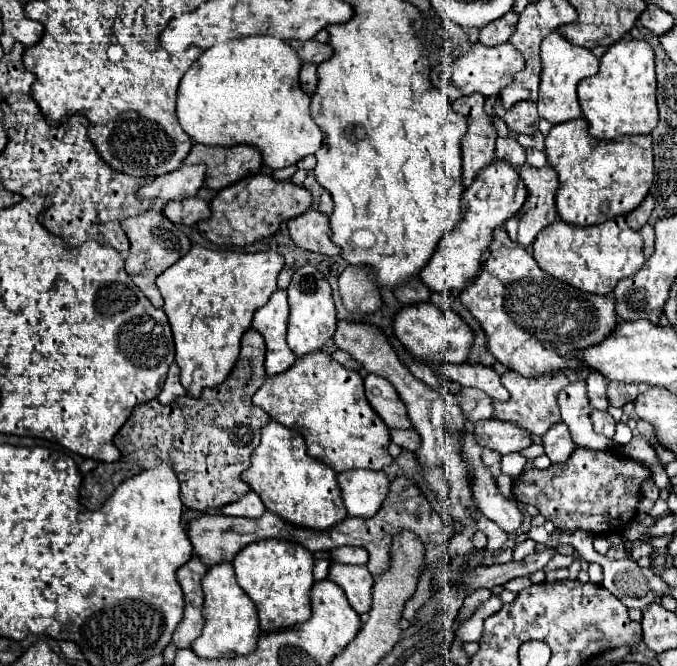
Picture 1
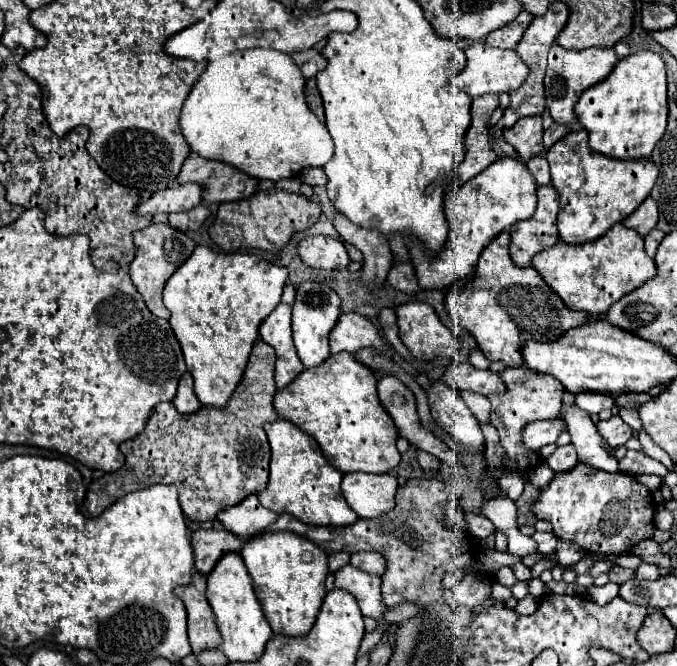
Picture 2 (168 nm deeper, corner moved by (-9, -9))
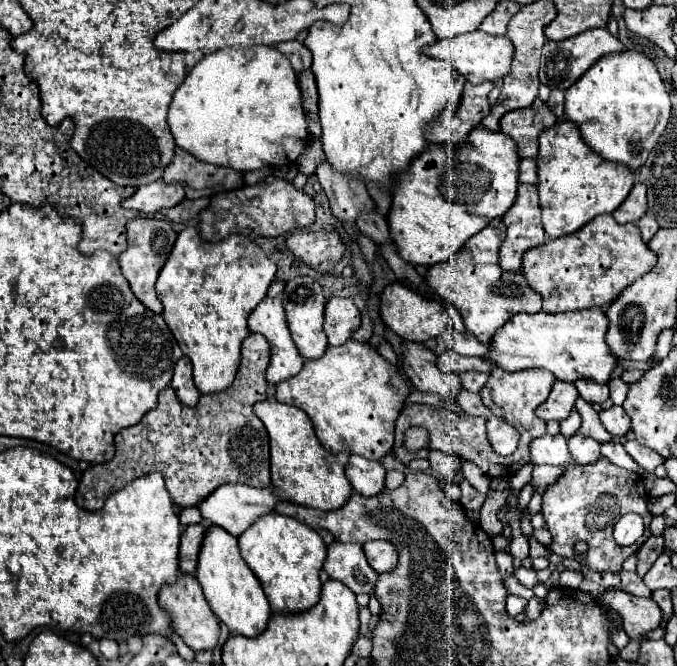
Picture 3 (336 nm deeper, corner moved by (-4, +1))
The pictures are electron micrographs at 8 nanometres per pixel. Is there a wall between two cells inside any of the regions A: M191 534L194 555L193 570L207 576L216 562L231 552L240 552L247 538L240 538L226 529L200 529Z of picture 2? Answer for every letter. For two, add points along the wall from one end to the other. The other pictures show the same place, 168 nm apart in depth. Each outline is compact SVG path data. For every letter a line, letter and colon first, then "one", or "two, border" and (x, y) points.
A: one

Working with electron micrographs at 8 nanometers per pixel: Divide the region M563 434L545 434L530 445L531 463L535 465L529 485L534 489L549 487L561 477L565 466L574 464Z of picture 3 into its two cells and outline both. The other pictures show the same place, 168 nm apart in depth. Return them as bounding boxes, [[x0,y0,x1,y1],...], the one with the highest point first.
[[530,434,574,466],[529,464,564,489]]

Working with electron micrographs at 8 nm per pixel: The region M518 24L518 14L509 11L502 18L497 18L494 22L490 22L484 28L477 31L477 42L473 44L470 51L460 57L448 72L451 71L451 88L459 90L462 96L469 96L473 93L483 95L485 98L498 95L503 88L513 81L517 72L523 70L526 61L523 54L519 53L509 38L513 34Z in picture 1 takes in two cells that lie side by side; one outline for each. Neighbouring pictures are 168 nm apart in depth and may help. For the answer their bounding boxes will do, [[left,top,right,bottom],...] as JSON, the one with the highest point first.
[[477,11,518,47],[448,42,526,98]]

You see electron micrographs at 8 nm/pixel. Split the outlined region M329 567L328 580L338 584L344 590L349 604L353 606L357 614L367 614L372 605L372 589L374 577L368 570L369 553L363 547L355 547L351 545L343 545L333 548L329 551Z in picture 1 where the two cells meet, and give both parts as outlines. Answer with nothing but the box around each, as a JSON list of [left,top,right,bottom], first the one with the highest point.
[[329,545,369,565],[328,563,374,614]]

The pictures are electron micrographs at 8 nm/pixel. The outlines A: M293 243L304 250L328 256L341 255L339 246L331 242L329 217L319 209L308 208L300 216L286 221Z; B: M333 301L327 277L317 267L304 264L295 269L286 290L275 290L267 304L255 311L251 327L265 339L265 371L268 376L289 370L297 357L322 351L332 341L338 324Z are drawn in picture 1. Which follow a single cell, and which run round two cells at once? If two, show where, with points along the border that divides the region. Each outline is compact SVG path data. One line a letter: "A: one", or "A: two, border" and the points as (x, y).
A: one
B: two, border (286, 290), (289, 312), (285, 340), (288, 347), (297, 356)

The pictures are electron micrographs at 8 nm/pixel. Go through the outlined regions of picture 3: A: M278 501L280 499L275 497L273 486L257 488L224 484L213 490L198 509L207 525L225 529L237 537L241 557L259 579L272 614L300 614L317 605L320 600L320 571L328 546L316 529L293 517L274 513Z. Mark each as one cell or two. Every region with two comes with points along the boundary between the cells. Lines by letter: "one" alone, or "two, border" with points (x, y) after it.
A: two, border (273, 512), (263, 514), (236, 536)

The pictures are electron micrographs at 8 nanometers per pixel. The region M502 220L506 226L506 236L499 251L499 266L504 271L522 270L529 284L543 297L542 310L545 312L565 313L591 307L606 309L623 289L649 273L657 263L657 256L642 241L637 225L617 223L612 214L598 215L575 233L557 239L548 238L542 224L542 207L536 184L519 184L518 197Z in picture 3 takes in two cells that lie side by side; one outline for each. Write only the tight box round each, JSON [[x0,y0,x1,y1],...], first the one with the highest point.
[[499,184,548,271],[522,214,657,313]]

